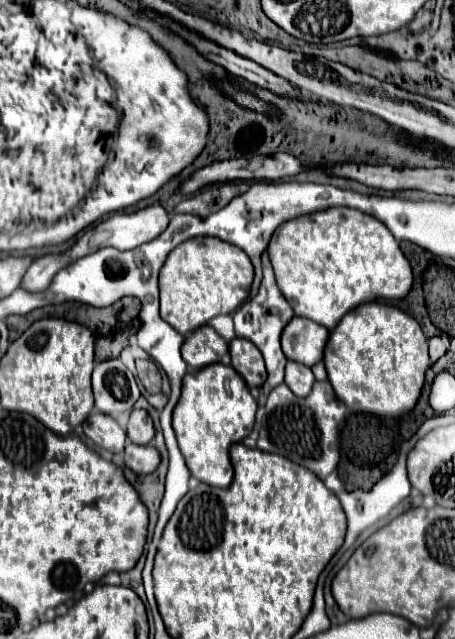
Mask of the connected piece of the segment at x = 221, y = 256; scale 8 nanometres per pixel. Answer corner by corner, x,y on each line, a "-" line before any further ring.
194,237
174,247
160,269
160,315
180,335
206,325
212,317
234,313
248,297
254,267
236,245
216,237

